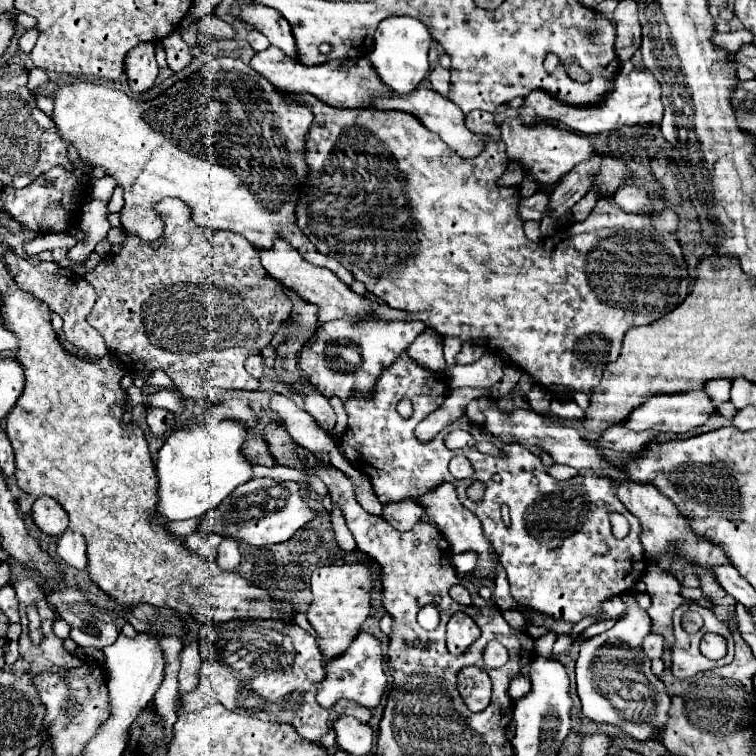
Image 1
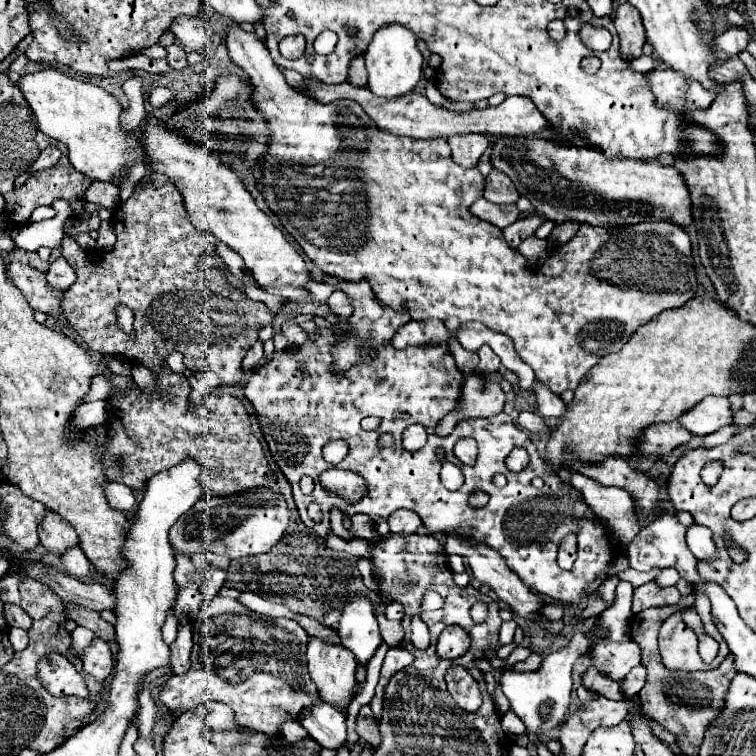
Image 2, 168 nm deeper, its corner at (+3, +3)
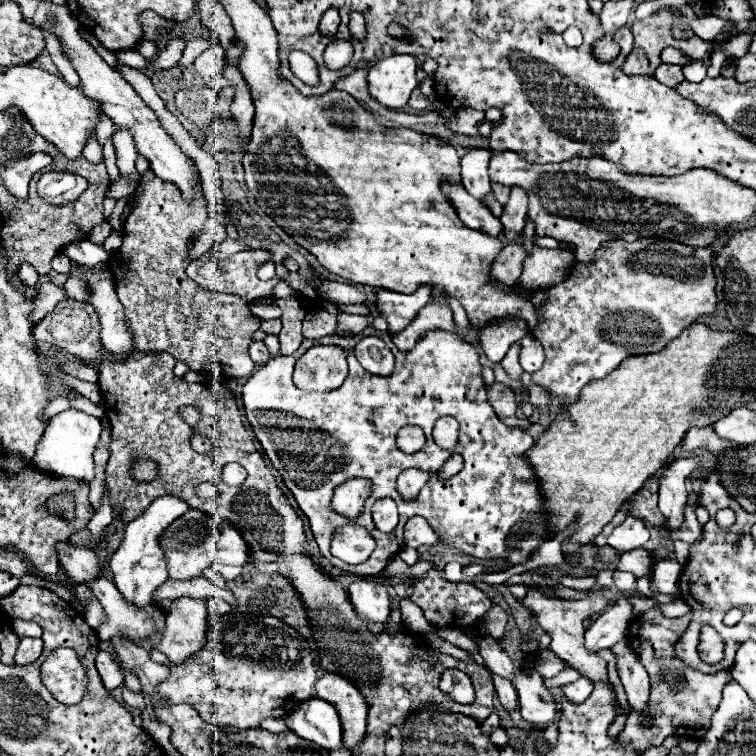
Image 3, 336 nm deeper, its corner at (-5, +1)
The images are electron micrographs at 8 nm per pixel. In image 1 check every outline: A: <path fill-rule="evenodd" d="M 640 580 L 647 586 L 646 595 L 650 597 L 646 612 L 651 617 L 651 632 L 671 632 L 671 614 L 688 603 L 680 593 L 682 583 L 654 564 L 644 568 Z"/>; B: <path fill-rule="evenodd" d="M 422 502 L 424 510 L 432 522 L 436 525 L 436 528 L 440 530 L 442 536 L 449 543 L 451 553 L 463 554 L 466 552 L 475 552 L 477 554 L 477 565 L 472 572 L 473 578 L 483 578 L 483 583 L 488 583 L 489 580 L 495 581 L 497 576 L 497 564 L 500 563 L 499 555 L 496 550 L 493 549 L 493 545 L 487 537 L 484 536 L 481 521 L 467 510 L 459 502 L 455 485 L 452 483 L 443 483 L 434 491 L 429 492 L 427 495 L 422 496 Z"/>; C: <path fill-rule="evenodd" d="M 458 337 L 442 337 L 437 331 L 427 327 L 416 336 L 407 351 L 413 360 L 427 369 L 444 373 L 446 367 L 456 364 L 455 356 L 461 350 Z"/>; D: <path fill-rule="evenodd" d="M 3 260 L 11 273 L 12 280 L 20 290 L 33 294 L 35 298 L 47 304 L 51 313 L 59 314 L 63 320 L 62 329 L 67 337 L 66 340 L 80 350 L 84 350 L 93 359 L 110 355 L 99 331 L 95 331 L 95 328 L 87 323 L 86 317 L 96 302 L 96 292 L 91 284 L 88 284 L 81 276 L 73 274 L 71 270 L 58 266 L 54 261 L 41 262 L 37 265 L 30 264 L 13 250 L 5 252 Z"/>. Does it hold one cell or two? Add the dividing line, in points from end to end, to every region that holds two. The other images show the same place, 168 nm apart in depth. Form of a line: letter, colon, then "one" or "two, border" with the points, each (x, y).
A: one
B: one
C: two, border (443, 338), (443, 358), (446, 366)
D: one

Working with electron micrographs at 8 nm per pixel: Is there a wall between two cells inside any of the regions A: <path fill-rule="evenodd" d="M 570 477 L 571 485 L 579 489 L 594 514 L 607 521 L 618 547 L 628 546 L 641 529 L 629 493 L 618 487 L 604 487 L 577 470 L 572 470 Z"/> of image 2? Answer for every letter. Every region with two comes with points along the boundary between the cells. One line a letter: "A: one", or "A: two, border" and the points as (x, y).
A: one

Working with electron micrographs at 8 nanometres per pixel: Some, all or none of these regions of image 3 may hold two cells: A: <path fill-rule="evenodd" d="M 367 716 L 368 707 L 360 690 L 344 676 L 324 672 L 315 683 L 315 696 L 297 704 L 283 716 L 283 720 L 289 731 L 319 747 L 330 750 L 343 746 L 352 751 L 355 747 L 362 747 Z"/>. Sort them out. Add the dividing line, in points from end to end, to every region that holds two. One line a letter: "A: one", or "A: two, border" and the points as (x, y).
A: two, border (315, 696), (326, 700), (337, 712), (341, 725), (343, 745)

